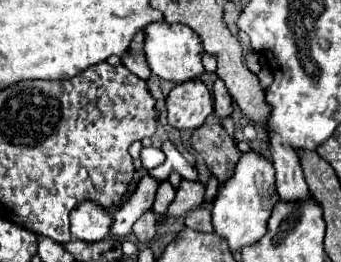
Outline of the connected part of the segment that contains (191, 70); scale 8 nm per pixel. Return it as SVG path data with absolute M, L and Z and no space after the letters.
M165 21L151 23L147 27L143 49L145 49L145 57L149 61L151 71L155 75L159 75L161 79L167 79L167 81L173 81L173 83L183 83L183 81L201 77L205 73L205 67L201 63L201 57L205 53L203 43L201 43L199 35L183 23L175 23L175 25L169 25Z

